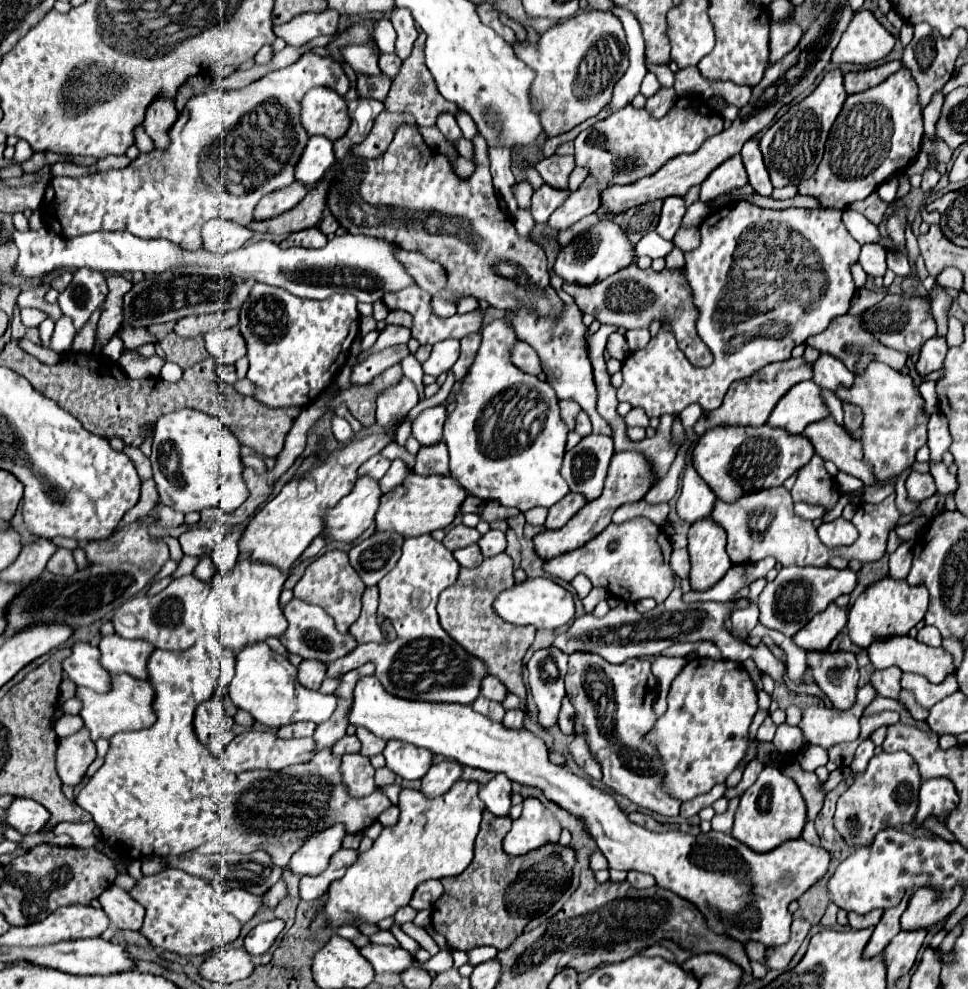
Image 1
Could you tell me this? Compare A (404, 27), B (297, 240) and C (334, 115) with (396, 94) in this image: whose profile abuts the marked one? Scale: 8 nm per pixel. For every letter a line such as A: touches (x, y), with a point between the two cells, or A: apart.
A: touches (412, 48)
B: apart
C: apart

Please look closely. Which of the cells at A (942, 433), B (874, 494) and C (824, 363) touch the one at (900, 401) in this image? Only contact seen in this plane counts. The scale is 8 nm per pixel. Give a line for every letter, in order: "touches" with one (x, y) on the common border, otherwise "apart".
A: touches (927, 430)
B: touches (866, 461)
C: touches (845, 384)

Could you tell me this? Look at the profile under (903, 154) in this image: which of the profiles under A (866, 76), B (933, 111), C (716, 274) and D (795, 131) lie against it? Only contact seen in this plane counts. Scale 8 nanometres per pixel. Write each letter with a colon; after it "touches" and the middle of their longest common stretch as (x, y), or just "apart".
A: touches (876, 85)
B: touches (923, 122)
C: touches (832, 208)
D: touches (824, 143)

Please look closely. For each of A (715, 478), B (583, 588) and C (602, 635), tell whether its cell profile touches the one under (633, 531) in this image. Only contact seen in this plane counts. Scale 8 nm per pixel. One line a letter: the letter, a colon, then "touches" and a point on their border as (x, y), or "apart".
A: apart
B: touches (584, 575)
C: touches (666, 597)

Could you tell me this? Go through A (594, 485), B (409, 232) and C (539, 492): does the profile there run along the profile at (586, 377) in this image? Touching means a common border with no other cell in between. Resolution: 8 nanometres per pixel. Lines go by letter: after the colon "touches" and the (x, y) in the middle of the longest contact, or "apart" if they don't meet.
A: touches (601, 433)
B: touches (535, 314)
C: touches (551, 387)

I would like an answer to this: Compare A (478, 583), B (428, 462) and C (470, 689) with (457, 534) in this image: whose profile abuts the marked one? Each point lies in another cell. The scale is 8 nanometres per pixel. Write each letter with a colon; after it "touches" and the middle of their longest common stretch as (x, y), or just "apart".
A: apart
B: apart
C: touches (446, 547)

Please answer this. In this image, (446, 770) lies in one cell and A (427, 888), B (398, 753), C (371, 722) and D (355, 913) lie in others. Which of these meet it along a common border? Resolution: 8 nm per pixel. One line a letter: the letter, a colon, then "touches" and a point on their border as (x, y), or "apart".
A: apart
B: touches (426, 772)
C: touches (455, 760)
D: touches (441, 794)

